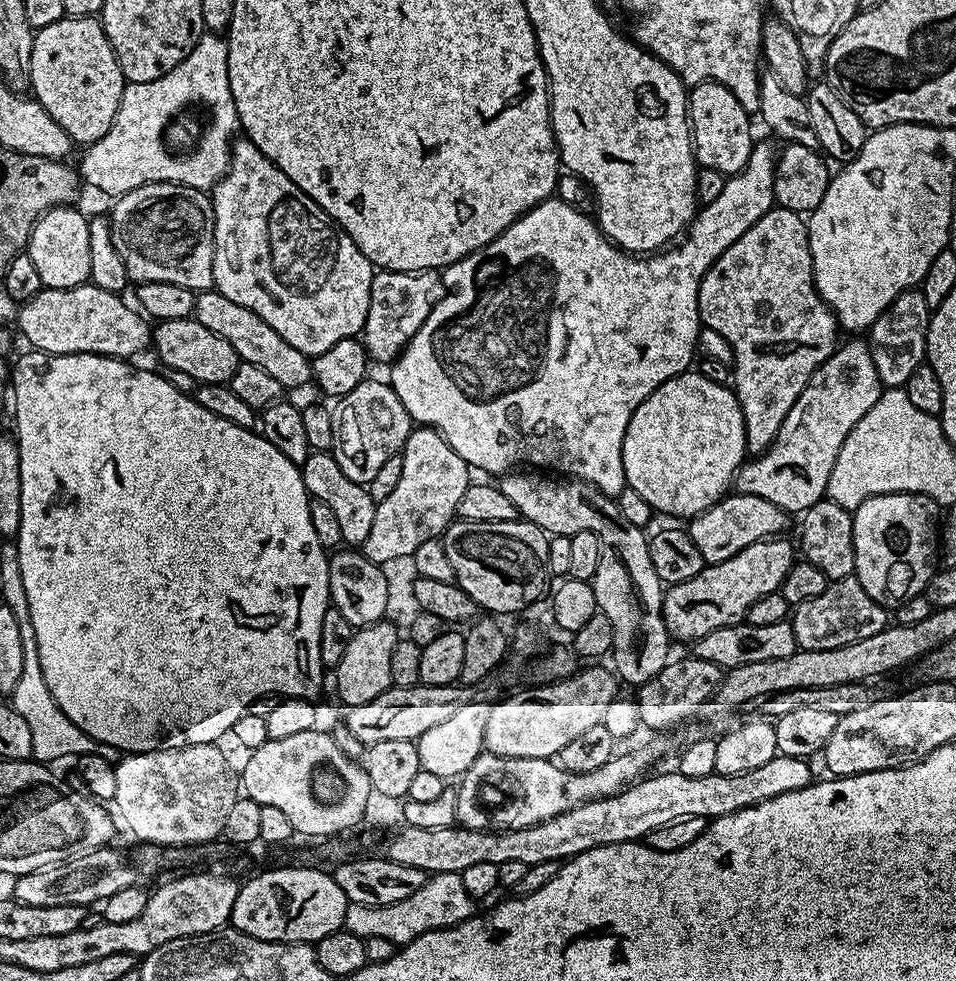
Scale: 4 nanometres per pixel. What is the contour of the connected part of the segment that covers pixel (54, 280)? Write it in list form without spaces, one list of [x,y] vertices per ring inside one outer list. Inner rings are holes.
[[[61,206],[44,212],[36,219],[28,234],[26,255],[34,261],[38,274],[42,278],[44,288],[77,288],[79,284],[87,284],[93,279],[92,247],[90,246],[89,217],[83,216],[76,206]]]

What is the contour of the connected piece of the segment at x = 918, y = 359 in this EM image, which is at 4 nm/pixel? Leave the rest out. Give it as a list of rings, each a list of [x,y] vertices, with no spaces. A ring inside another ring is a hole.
[[[919,287],[907,288],[888,309],[867,329],[868,349],[874,358],[874,370],[878,370],[878,378],[885,389],[903,388],[910,374],[925,363],[928,350],[928,322],[930,309],[923,291]]]

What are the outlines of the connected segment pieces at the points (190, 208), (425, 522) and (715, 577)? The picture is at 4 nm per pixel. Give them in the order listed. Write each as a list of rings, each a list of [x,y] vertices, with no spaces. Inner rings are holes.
[[[184,182],[144,184],[123,193],[110,211],[112,244],[116,247],[123,271],[128,271],[132,282],[170,282],[174,286],[189,288],[194,293],[206,292],[213,287],[212,263],[216,245],[216,219],[212,217],[212,201],[207,191],[199,192],[188,184],[180,183]]]
[[[413,427],[402,449],[402,470],[398,473],[398,483],[394,486],[390,498],[386,498],[386,502],[376,505],[374,526],[370,530],[370,539],[366,542],[363,551],[373,558],[381,558],[380,556],[407,557],[414,550],[414,546],[418,546],[418,542],[433,539],[449,520],[461,515],[466,494],[474,483],[472,476],[474,476],[473,469],[468,467],[467,462],[445,442],[443,436],[435,428]]]
[[[755,544],[730,554],[730,558],[722,558],[713,564],[705,563],[704,568],[694,574],[694,578],[686,578],[686,582],[664,584],[659,599],[659,622],[670,644],[676,648],[688,648],[691,644],[692,647],[698,646],[707,636],[714,634],[714,630],[722,630],[737,623],[742,614],[742,606],[746,606],[750,598],[769,591],[784,571],[786,557],[776,548],[779,547],[772,544]]]

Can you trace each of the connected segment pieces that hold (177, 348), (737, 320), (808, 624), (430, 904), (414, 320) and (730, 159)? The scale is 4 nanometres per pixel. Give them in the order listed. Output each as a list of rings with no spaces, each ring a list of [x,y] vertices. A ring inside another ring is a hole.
[[[195,318],[159,321],[151,329],[150,348],[151,351],[156,351],[164,368],[182,370],[182,374],[190,374],[190,378],[194,378],[197,384],[228,384],[234,370],[238,370],[242,362],[226,338],[218,338],[214,330],[206,330],[206,326],[202,326],[202,322]]]
[[[773,206],[762,218],[758,218],[758,222],[754,222],[754,226],[750,226],[750,230],[746,230],[746,234],[742,234],[742,238],[734,241],[708,267],[708,272],[702,278],[700,289],[698,290],[698,310],[700,311],[701,325],[710,330],[718,330],[718,334],[722,334],[722,338],[726,338],[726,342],[732,348],[730,380],[734,385],[734,391],[744,416],[744,433],[746,434],[747,444],[745,451],[749,455],[759,456],[767,451],[771,442],[775,440],[784,418],[790,412],[790,408],[794,406],[794,402],[798,402],[798,394],[802,394],[802,390],[806,390],[814,370],[818,370],[818,366],[822,366],[822,362],[826,362],[826,358],[830,358],[838,347],[838,339],[836,340],[838,321],[832,309],[824,303],[820,293],[816,291],[816,281],[812,270],[812,255],[808,249],[808,225],[805,217],[801,213],[790,211],[789,208]]]
[[[849,574],[836,583],[825,585],[823,591],[814,598],[798,604],[793,609],[790,619],[799,648],[830,650],[837,646],[849,645],[850,642],[864,640],[866,637],[874,637],[885,631],[888,614],[865,597],[863,589]]]
[[[439,872],[423,881],[406,899],[396,900],[392,904],[369,905],[354,902],[350,906],[345,927],[362,938],[380,935],[389,939],[395,946],[415,938],[423,931],[431,930],[433,927],[454,925],[475,910],[476,902],[463,888],[460,874]]]
[[[380,270],[373,275],[370,290],[370,310],[362,333],[364,349],[369,357],[385,366],[391,365],[403,352],[406,345],[418,334],[422,322],[430,310],[445,294],[444,277],[439,271],[429,270],[419,274],[414,272],[390,272]]]
[[[703,80],[688,92],[688,122],[694,145],[694,160],[700,168],[718,170],[726,178],[731,178],[748,164],[752,156],[752,124],[750,114],[734,98],[725,84],[713,80]]]

